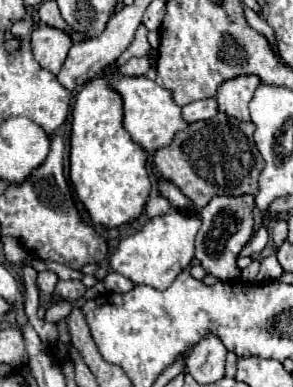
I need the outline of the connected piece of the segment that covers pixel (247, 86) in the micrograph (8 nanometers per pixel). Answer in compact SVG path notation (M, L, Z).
M238 76L234 80L222 82L216 92L218 110L232 118L250 122L248 104L250 104L258 86L260 86L258 76Z

